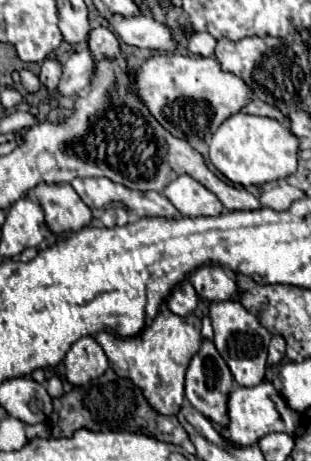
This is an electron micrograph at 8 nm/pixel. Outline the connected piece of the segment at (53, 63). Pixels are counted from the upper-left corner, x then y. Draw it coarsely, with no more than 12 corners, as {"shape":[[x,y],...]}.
{"shape":[[47,58],[41,66],[39,80],[55,92],[61,76],[61,64]]}

